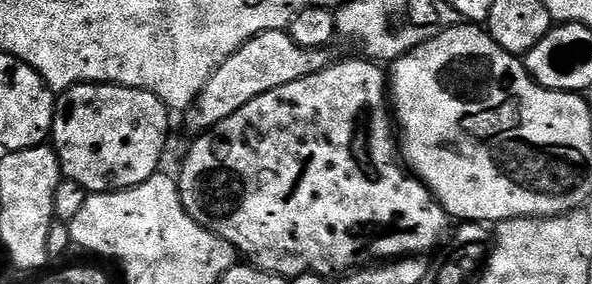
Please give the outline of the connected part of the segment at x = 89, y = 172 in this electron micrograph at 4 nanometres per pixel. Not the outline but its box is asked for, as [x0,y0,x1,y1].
[49,85,172,194]

